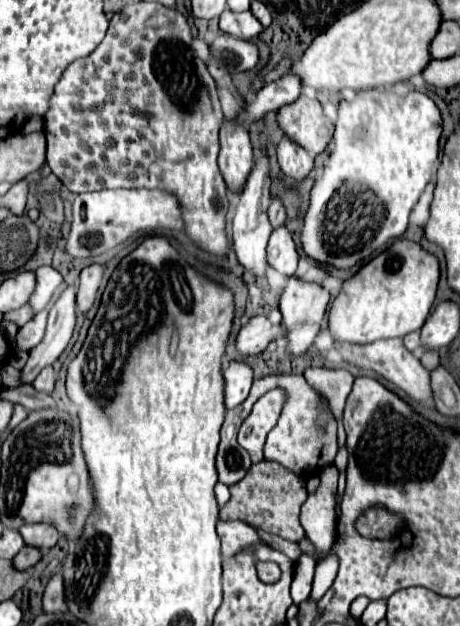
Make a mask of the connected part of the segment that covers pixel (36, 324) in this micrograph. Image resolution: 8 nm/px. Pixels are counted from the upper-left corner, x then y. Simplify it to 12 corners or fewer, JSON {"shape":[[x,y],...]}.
{"shape":[[49,307],[21,329],[17,349],[29,351],[43,339]]}

